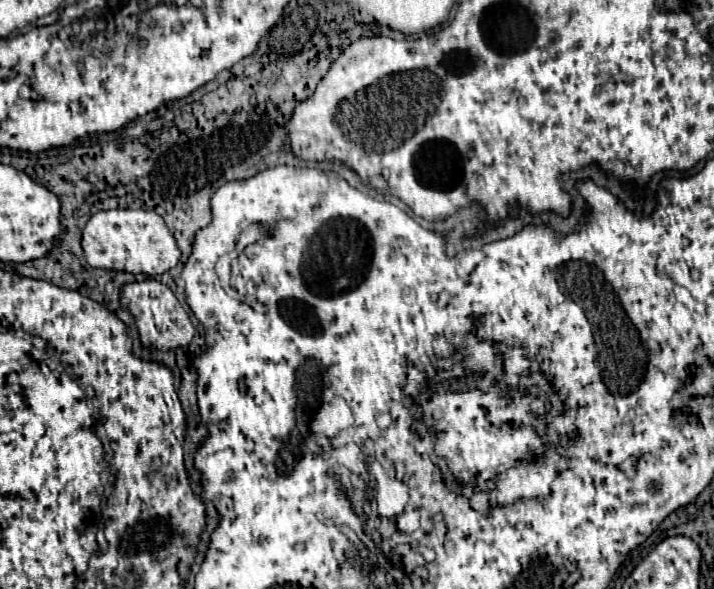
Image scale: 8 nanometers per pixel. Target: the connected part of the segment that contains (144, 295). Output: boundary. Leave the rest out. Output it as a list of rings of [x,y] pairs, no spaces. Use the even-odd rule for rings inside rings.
[[[145,279],[145,281],[123,285],[121,287],[121,307],[133,315],[135,329],[137,329],[137,335],[143,347],[155,347],[161,351],[187,347],[195,335],[195,327],[187,311],[181,307],[181,303],[171,293],[171,289],[155,279]]]

